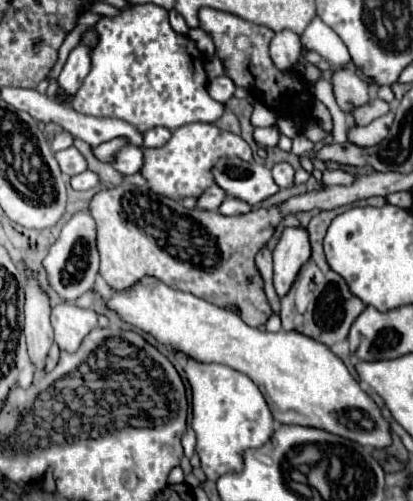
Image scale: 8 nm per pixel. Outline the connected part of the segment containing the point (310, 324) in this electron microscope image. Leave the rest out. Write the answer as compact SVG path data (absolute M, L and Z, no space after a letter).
M342 206L342 208L330 210L330 212L320 212L320 214L312 216L312 220L308 224L312 256L302 266L302 270L298 272L298 278L296 278L292 290L282 298L282 310L280 310L284 330L300 332L300 334L304 334L304 336L308 336L312 340L318 340L318 342L322 342L326 346L334 346L336 342L346 340L352 322L364 310L362 300L358 300L354 294L350 294L348 284L344 282L342 276L338 276L334 270L330 270L330 266L326 264L324 252L322 252L322 238L326 234L326 228L330 226L330 222L338 214L346 212L348 208L350 206Z

